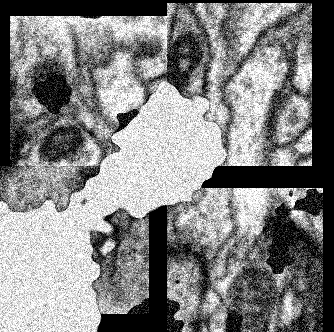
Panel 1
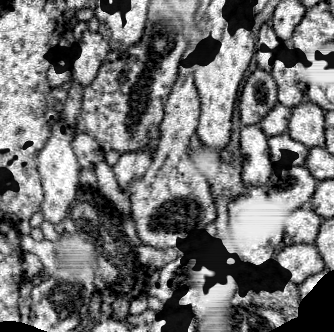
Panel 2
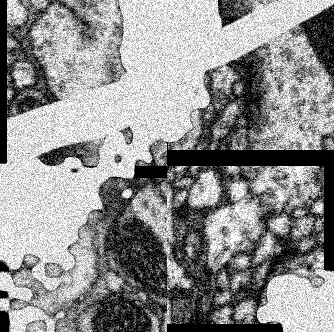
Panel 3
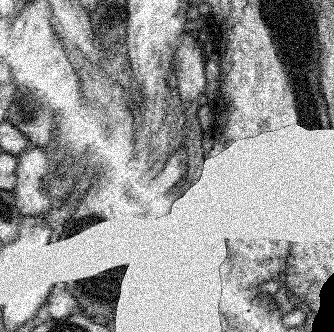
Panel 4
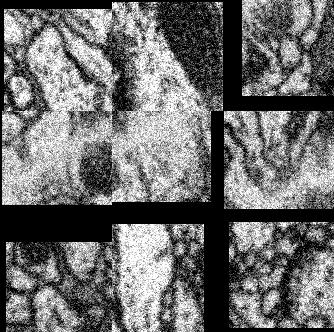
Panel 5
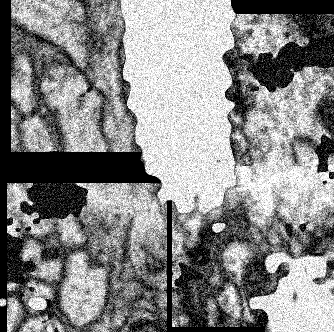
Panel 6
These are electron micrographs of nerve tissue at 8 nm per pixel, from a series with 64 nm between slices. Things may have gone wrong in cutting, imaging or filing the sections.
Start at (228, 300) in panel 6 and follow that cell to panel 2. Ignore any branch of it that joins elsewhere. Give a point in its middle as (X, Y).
(104, 276)

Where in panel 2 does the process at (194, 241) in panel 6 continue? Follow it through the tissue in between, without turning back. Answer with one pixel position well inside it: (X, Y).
(130, 167)

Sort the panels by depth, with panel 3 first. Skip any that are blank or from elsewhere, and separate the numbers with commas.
3, 5, 4, 2, 1, 6

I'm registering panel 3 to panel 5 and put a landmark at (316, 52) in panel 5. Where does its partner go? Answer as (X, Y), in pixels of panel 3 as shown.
(174, 291)

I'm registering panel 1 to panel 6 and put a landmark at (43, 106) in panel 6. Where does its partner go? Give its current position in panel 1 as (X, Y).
(287, 88)

